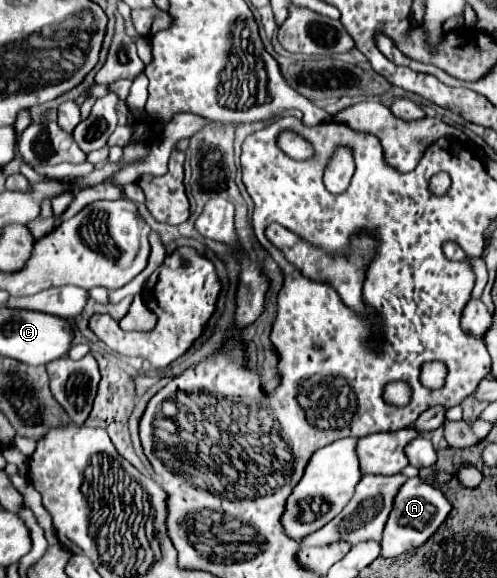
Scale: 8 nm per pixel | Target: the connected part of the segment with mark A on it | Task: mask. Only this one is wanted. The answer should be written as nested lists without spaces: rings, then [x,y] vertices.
[[[408,479],[394,497],[394,507],[390,511],[390,519],[386,521],[382,541],[380,541],[380,555],[382,557],[398,557],[404,551],[420,547],[428,541],[428,537],[444,523],[446,515],[450,513],[450,503],[434,485],[416,479]]]

